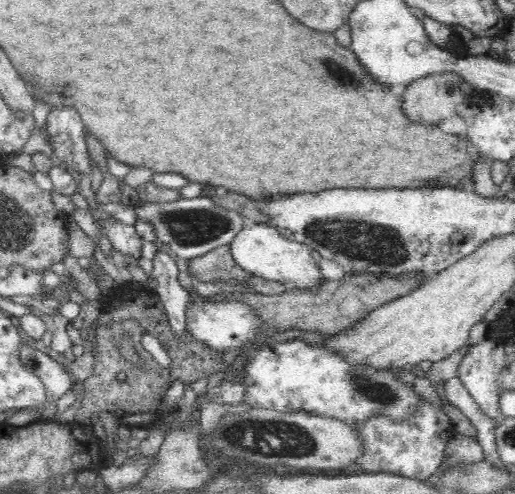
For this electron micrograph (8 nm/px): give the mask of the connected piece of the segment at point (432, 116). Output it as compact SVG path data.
M439 73L416 79L407 85L402 97L402 112L417 125L441 125L456 115L455 108L464 103L458 90L463 81L456 73Z

